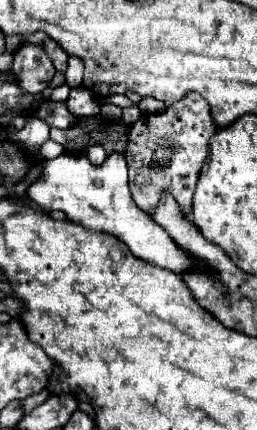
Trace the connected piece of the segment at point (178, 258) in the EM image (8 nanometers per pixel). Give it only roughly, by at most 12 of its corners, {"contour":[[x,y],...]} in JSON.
{"contour":[[124,154],[44,160],[28,196],[178,276],[202,268],[132,202]]}

